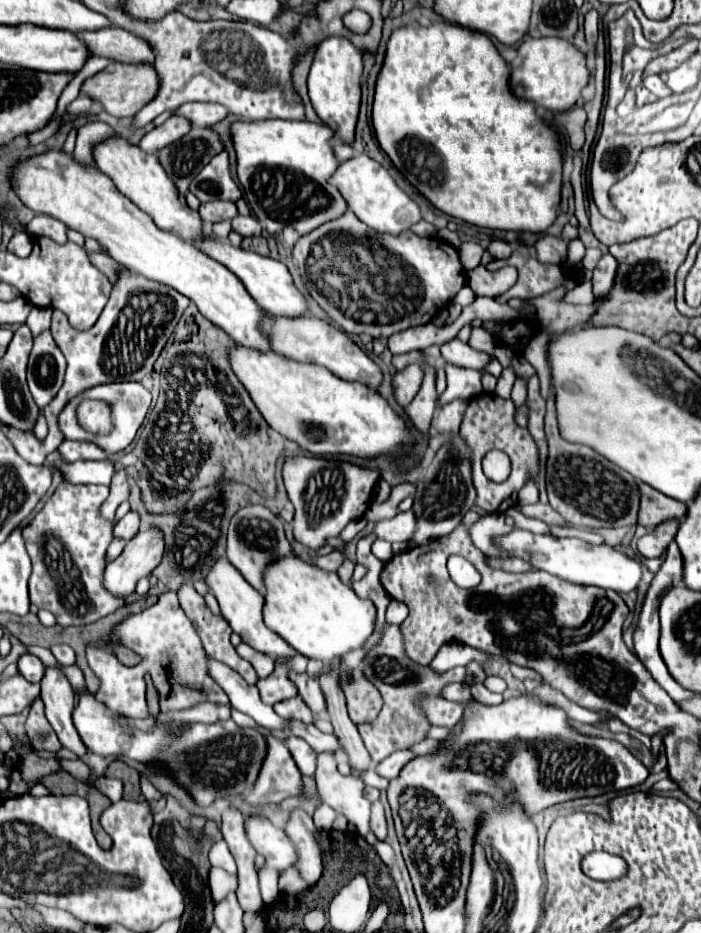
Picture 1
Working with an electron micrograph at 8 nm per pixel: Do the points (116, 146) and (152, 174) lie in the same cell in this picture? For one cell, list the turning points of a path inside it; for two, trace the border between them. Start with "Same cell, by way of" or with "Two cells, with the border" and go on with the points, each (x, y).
Same cell, by way of (136, 169)

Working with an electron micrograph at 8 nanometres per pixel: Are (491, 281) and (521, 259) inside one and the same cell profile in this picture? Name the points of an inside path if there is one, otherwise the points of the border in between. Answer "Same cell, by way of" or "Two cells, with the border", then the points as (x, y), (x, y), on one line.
Two cells, with the border (486, 267), (489, 271), (498, 271), (501, 267), (506, 266), (514, 267), (518, 270), (518, 281), (516, 284), (503, 296), (498, 296), (496, 299)

